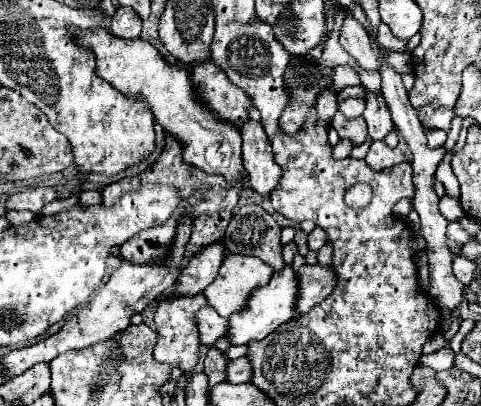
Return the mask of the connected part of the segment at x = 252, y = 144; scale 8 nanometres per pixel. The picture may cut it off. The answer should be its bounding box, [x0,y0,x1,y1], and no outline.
[240,120,282,196]

